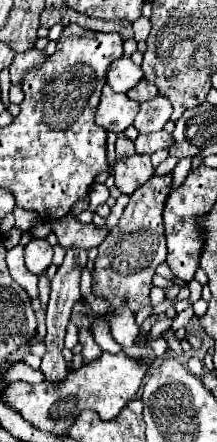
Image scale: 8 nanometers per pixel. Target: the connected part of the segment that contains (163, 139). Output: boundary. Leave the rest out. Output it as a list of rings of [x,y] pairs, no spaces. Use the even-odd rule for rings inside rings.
[[[160,130],[160,132],[150,132],[150,134],[140,134],[136,140],[134,140],[134,146],[136,146],[136,152],[142,152],[142,154],[152,154],[160,148],[168,148],[172,146],[174,140],[172,140],[172,134]]]

